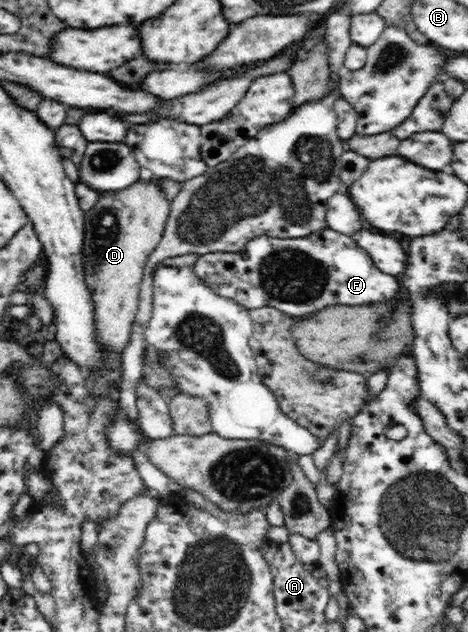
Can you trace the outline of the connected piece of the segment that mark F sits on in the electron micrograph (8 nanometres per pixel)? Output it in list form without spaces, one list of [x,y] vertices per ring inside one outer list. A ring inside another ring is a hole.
[[[331,228],[297,239],[255,236],[237,253],[200,255],[193,266],[199,279],[247,310],[274,308],[295,319],[332,306],[375,306],[395,299],[402,289],[398,276],[381,271],[350,236]]]

